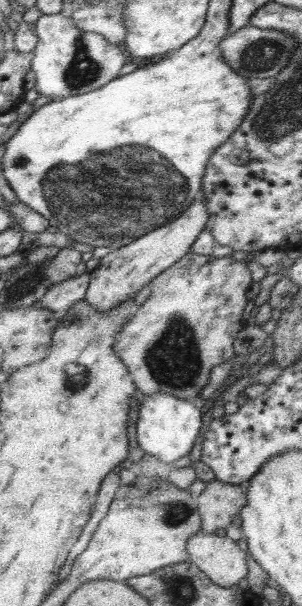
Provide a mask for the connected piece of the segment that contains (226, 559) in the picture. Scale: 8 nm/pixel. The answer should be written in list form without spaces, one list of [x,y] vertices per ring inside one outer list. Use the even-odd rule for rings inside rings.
[[[202,530],[193,533],[186,544],[189,560],[217,586],[237,585],[248,573],[245,553],[227,535],[217,536]]]

